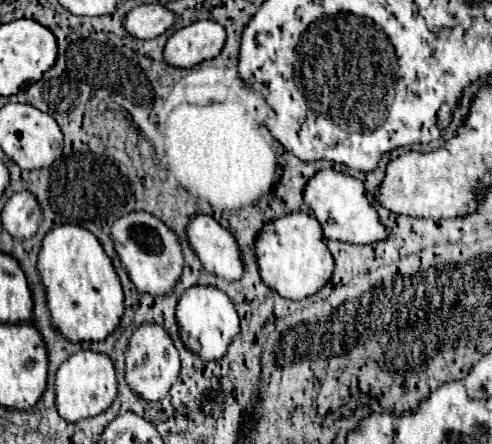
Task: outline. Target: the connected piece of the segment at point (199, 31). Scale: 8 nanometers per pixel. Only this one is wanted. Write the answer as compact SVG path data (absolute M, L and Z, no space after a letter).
M197 20L177 30L165 46L165 60L177 68L191 68L215 58L225 44L225 28L215 20Z

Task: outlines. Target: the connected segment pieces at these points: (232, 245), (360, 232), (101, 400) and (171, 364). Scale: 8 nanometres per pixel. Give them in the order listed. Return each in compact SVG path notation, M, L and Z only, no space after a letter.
M199 214L187 226L187 238L207 272L225 280L241 280L245 266L233 234L215 218Z
M321 170L309 180L303 196L305 196L307 206L315 212L317 220L321 222L325 240L341 240L341 242L351 242L351 244L373 244L373 242L389 238L389 230L379 222L377 210L371 204L363 182L353 176L347 176L335 170Z
M81 350L61 364L61 368L57 370L55 386L57 386L57 410L61 418L65 418L67 422L79 422L83 418L97 416L105 412L117 396L115 364L107 354Z
M143 324L139 326L127 346L125 352L125 360L127 360L127 384L133 392L141 394L141 398L145 398L147 402L155 402L161 400L169 388L177 382L179 370L181 370L181 360L179 360L179 352L169 336L169 332L165 328L161 328L161 324Z

